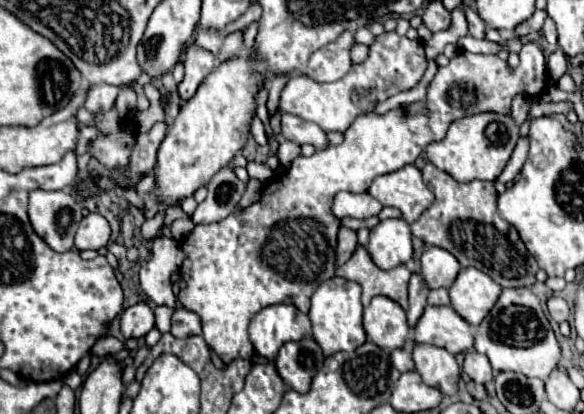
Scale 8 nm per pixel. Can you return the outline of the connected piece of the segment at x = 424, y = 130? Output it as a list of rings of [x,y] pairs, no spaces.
[[[531,42],[525,44],[519,52],[521,64],[511,70],[505,60],[501,60],[495,54],[471,54],[471,52],[457,52],[455,58],[449,60],[445,68],[439,68],[433,82],[427,90],[425,106],[429,106],[429,114],[417,114],[417,116],[405,116],[399,110],[391,110],[383,116],[377,114],[363,114],[357,116],[357,120],[349,126],[345,132],[345,140],[339,146],[329,146],[325,150],[317,150],[313,156],[299,156],[293,160],[291,168],[279,178],[273,178],[267,184],[267,190],[263,188],[261,198],[247,208],[235,208],[227,218],[213,222],[213,224],[201,224],[195,226],[195,230],[181,242],[181,248],[185,250],[185,260],[181,268],[181,276],[185,280],[185,290],[179,292],[179,302],[201,316],[203,322],[203,338],[209,348],[217,352],[217,356],[229,364],[235,358],[249,360],[255,350],[247,334],[247,326],[251,318],[265,306],[271,304],[293,304],[299,312],[309,312],[309,300],[313,292],[323,284],[325,280],[335,276],[337,266],[337,232],[341,226],[341,220],[335,218],[331,212],[333,198],[337,192],[367,192],[369,184],[381,176],[395,172],[403,168],[405,164],[413,164],[419,154],[431,144],[445,138],[447,128],[457,118],[463,118],[465,114],[479,114],[479,112],[499,112],[499,114],[511,114],[511,100],[517,94],[527,94],[529,98],[541,96],[547,84],[547,62],[541,52],[541,48]]]

